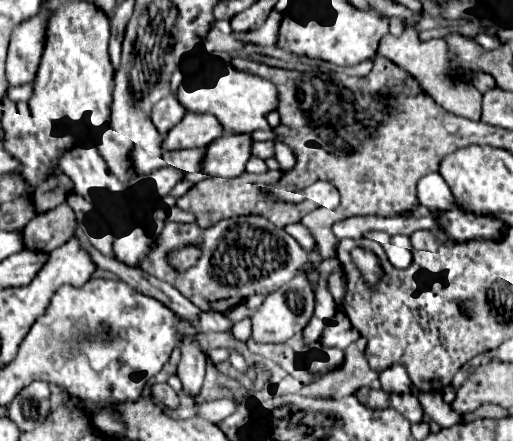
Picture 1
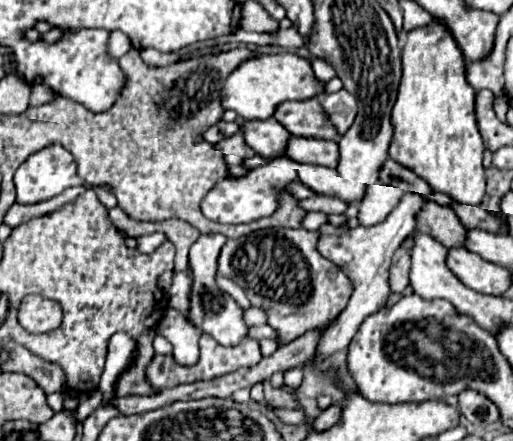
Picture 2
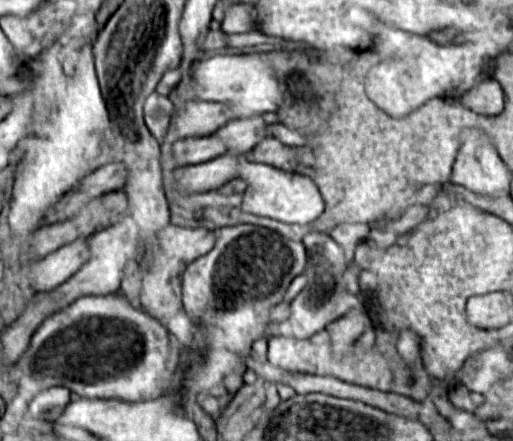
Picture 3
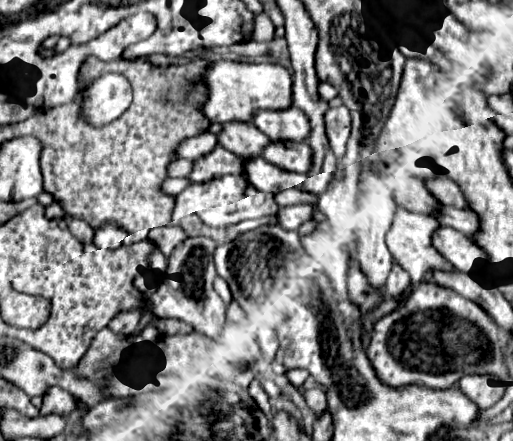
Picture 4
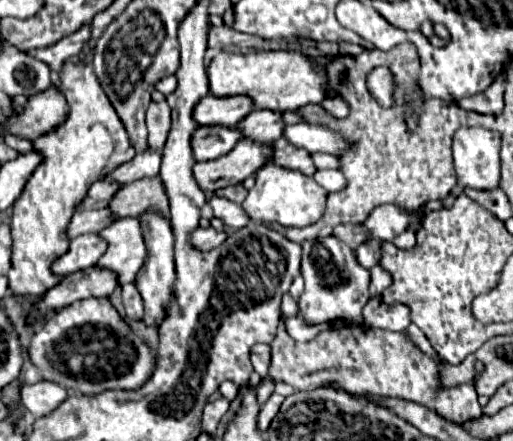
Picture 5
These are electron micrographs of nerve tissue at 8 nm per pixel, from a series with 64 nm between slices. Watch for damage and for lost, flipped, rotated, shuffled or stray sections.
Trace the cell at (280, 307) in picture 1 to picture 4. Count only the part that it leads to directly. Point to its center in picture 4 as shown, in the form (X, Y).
(187, 292)

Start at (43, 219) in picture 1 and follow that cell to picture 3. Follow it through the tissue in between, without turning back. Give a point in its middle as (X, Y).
(102, 212)

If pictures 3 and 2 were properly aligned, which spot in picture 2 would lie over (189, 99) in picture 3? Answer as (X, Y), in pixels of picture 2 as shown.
(309, 97)

